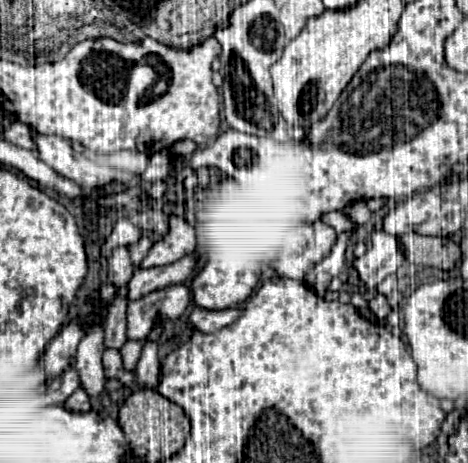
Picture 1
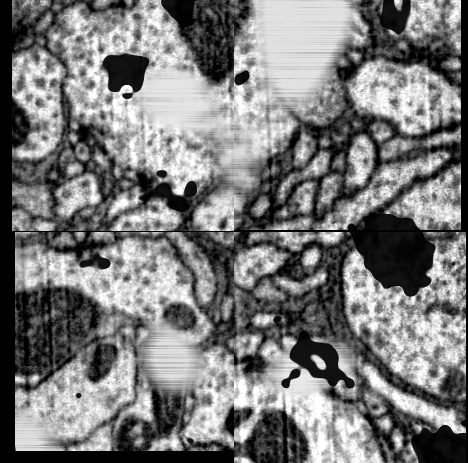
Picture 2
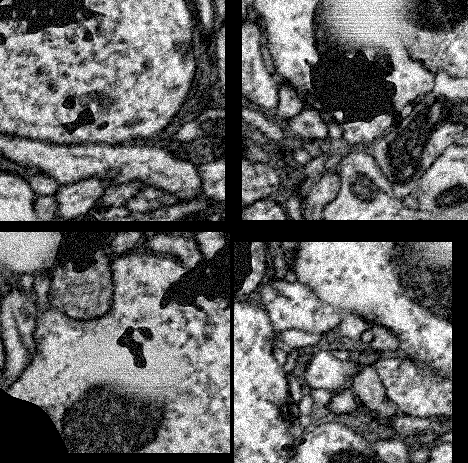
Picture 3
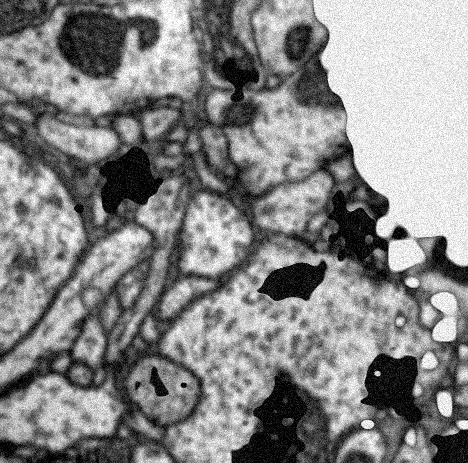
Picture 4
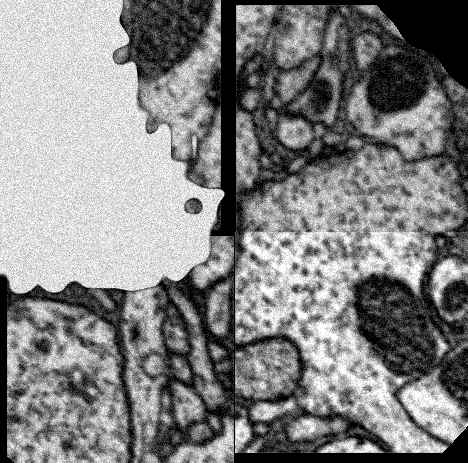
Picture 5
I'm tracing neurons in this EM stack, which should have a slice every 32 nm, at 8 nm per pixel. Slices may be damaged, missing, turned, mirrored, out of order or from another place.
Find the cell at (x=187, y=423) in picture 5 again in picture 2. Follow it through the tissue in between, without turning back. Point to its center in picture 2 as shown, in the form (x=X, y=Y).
(x=361, y=154)

